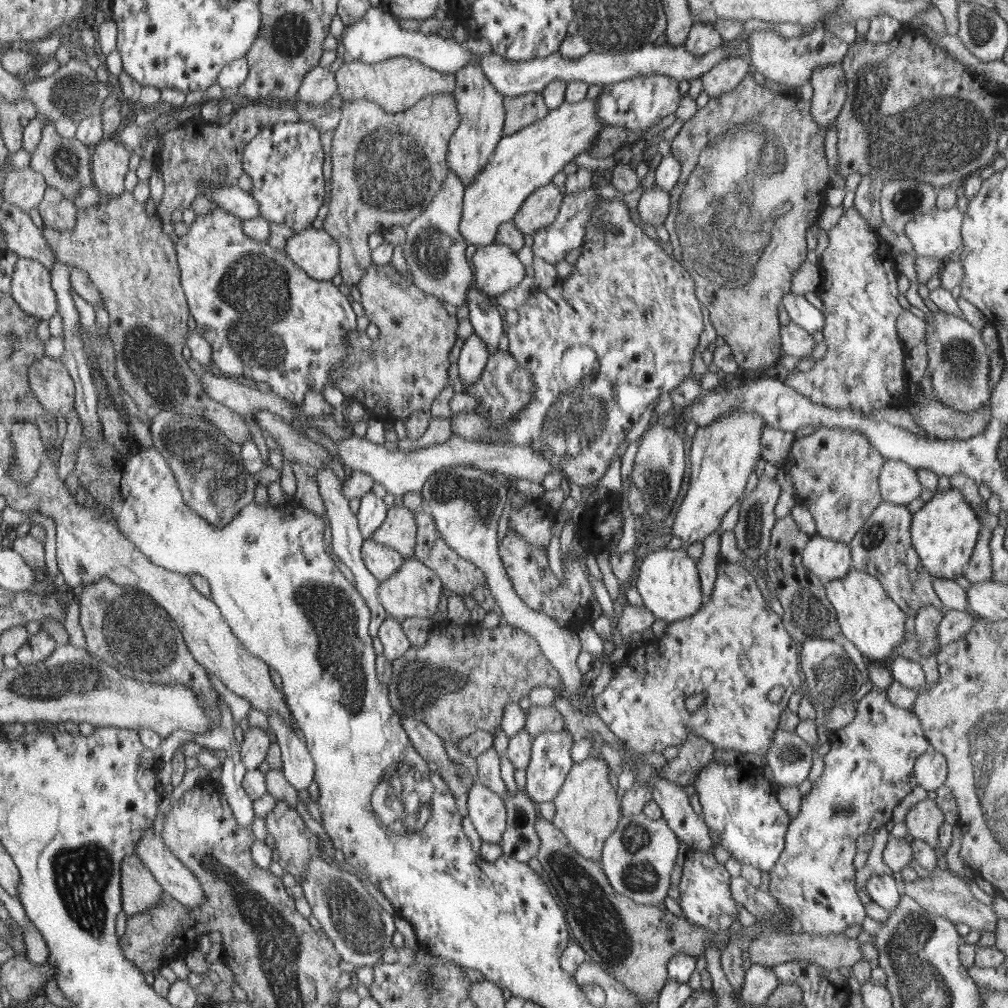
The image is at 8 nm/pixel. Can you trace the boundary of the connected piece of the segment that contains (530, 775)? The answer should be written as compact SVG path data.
M543 731L532 737L531 758L524 769L523 792L535 803L549 802L559 792L571 766L571 748L575 738L567 733Z

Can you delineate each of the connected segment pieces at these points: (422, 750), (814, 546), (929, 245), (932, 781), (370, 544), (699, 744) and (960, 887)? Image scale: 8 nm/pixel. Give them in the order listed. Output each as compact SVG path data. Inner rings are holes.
M401 715L401 722L417 754L431 762L432 767L438 772L436 779L445 782L450 788L459 814L462 817L467 815L465 794L468 792L468 785L456 776L454 766L443 749L441 738L426 723L418 719Z
M811 536L801 553L802 565L824 583L840 579L851 568L848 545Z
M955 205L947 209L934 206L911 218L902 234L910 240L916 258L939 259L944 262L949 253L961 246L961 223L962 214Z
M930 747L916 758L912 773L917 785L926 791L936 791L944 784L947 774L946 759L939 751Z
M370 538L364 539L360 548L360 555L366 569L379 583L395 574L404 561L404 557L396 550L381 545Z
M690 734L683 745L678 747L677 755L656 769L660 777L680 784L692 784L699 771L712 761L714 748L704 738Z
M937 868L931 873L931 876L913 880L913 882L904 881L901 889L904 895L907 895L919 907L923 908L923 911L927 911L931 915L945 918L953 924L963 923L973 931L995 932L995 926L997 926L996 914L971 895L967 880L962 881L948 870Z

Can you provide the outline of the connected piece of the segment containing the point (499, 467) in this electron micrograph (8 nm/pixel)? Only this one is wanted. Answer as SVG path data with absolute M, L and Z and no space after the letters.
M452 434L446 442L423 448L421 451L410 452L403 455L401 451L386 450L383 445L372 444L363 438L350 437L334 443L337 448L338 458L345 467L352 471L369 474L375 483L381 484L389 494L403 496L407 492L418 492L422 489L425 479L439 469L459 465L469 465L503 474L510 482L524 478L535 482L543 482L543 476L554 469L560 468L549 465L539 453L524 445L507 444L504 448L496 444L483 444L479 441L465 441L458 434Z

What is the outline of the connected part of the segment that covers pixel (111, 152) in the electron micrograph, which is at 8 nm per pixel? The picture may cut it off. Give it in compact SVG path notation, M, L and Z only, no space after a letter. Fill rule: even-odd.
M114 137L103 138L90 151L92 186L104 199L119 196L123 193L129 152Z

